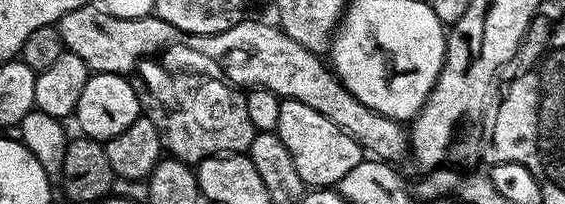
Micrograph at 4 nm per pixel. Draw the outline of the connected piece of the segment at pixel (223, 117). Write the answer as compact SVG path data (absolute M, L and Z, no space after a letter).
M157 60L142 61L140 74L150 96L157 101L155 121L161 130L161 145L181 162L196 164L205 158L216 158L223 154L246 153L251 140L259 133L251 124L245 94L220 77L172 74L164 70Z

